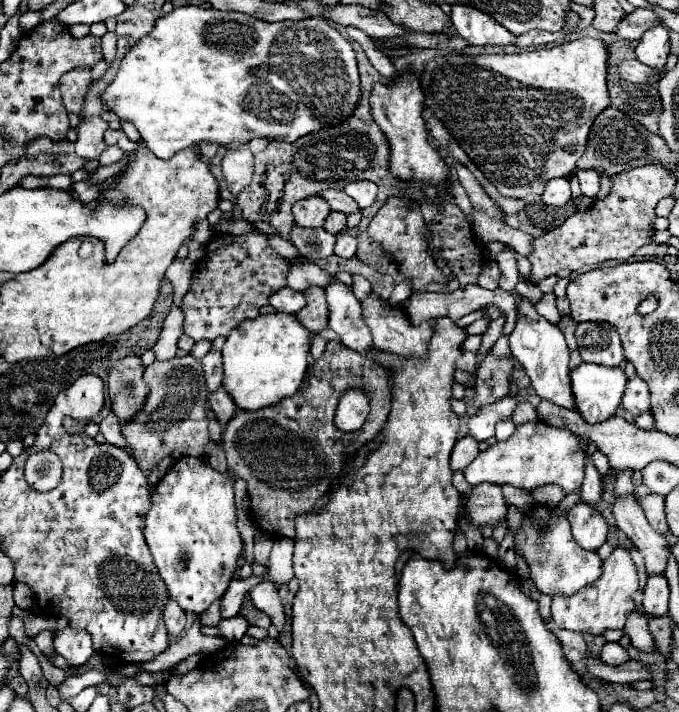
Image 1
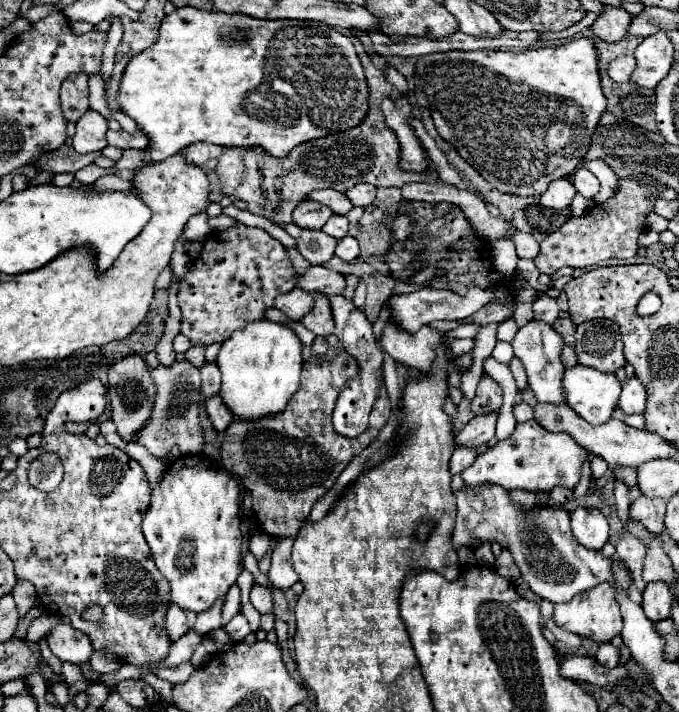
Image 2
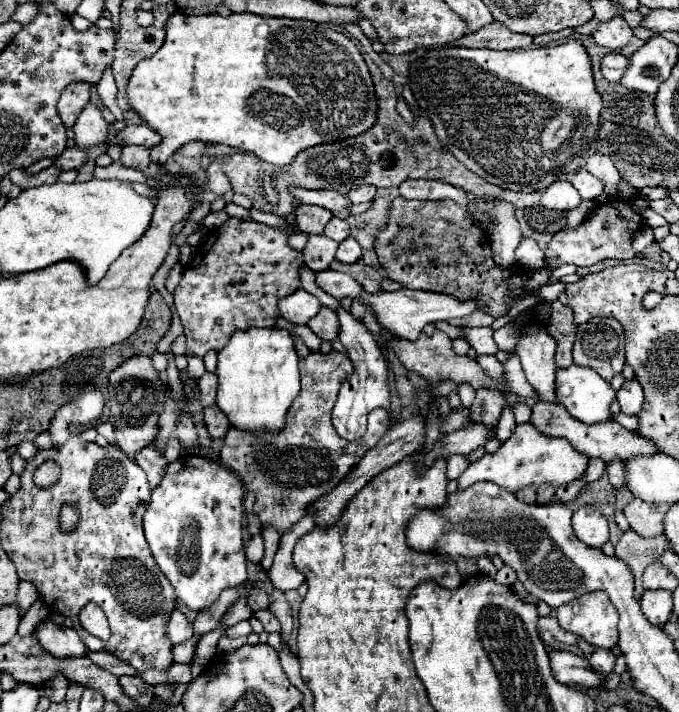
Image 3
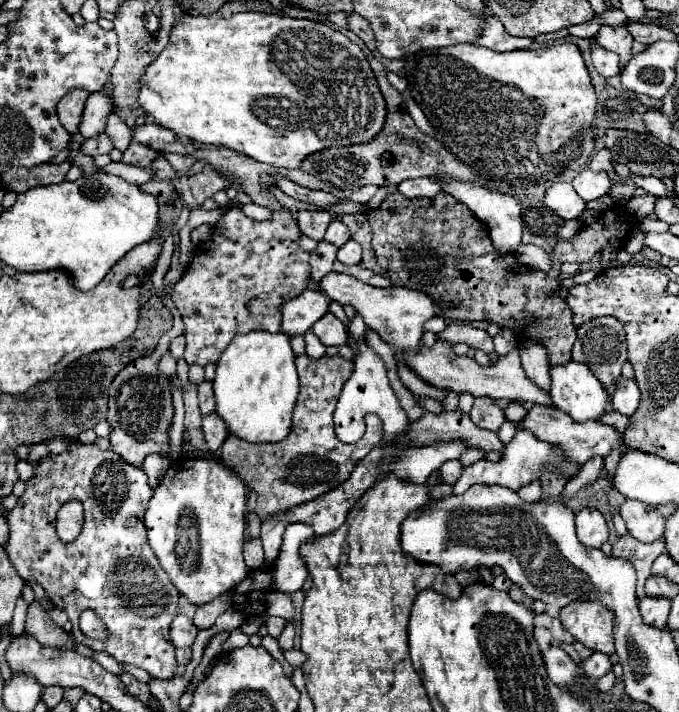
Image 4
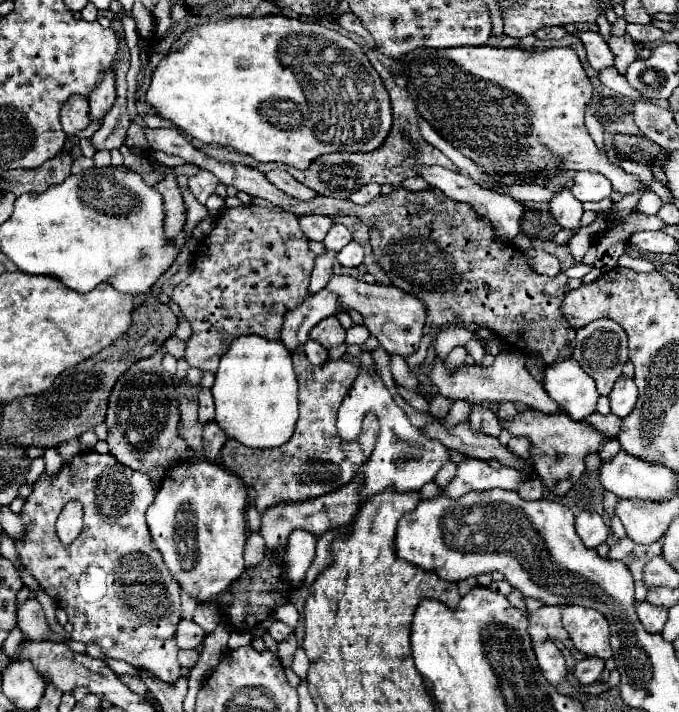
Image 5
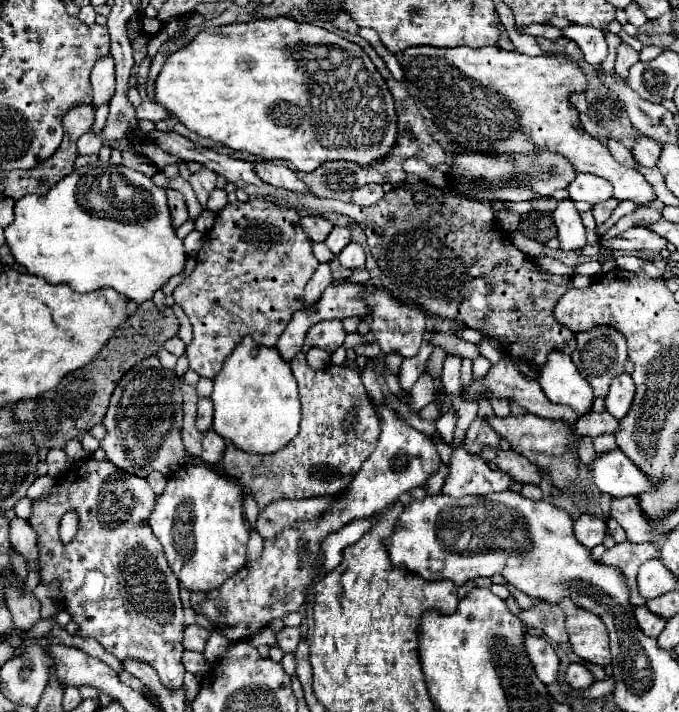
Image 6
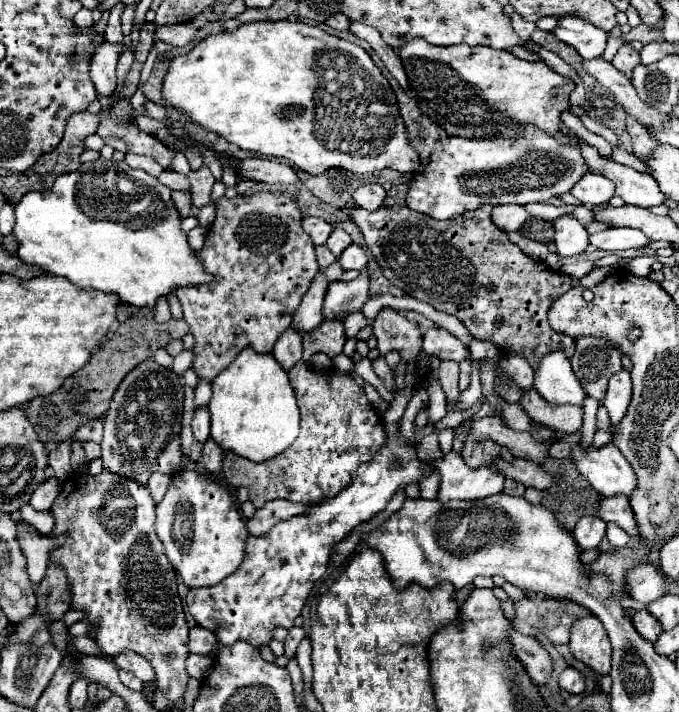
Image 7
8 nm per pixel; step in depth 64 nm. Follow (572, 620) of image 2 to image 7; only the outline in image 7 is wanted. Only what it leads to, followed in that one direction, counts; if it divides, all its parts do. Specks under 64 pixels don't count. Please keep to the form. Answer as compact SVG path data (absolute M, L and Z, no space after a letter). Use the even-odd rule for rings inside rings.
M592 614L578 618L570 632L570 652L574 650L574 658L584 662L596 674L606 676L610 672L612 648L608 634L600 620Z

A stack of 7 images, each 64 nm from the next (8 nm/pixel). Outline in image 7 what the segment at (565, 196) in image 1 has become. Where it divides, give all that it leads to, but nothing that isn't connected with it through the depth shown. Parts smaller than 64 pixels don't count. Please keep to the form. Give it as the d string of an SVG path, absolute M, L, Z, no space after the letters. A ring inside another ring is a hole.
M570 214L560 216L558 220L554 220L554 244L558 256L580 256L588 248L588 232Z

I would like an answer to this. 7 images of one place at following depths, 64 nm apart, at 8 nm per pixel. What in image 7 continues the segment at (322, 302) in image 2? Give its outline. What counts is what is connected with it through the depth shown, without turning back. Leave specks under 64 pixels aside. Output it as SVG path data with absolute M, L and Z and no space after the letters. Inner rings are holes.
M326 320L320 328L306 334L302 342L304 342L304 356L302 356L304 362L310 362L312 356L318 352L334 358L342 352L342 346L346 342L344 326L338 320L330 320L330 322Z

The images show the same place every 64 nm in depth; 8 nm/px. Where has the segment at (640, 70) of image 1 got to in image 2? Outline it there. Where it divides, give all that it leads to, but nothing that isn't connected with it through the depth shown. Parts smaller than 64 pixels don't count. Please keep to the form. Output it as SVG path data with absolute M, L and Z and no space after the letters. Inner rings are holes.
M618 56L616 60L612 60L608 64L608 76L614 80L614 82L628 82L632 70L636 66L636 60L634 56Z

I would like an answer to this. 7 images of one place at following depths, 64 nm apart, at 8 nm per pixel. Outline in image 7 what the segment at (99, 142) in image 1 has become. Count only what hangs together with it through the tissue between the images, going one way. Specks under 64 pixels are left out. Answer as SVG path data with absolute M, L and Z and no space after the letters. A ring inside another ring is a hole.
M104 40L104 44L100 44L90 60L90 78L96 86L98 94L110 96L116 88L116 62L120 58L120 54L124 52L124 46L120 44L112 44L108 40Z

